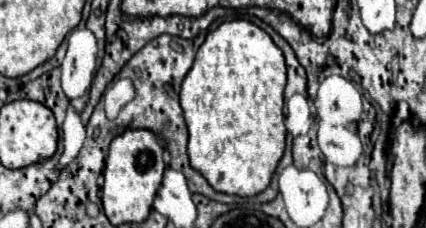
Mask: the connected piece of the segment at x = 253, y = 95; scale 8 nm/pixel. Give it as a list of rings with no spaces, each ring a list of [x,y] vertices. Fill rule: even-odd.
[[[250,20],[222,22],[206,36],[202,46],[198,48],[196,60],[182,82],[180,104],[190,132],[190,164],[210,182],[216,192],[256,196],[270,184],[286,146],[284,86],[286,64],[282,50],[262,28],[258,28]]]

